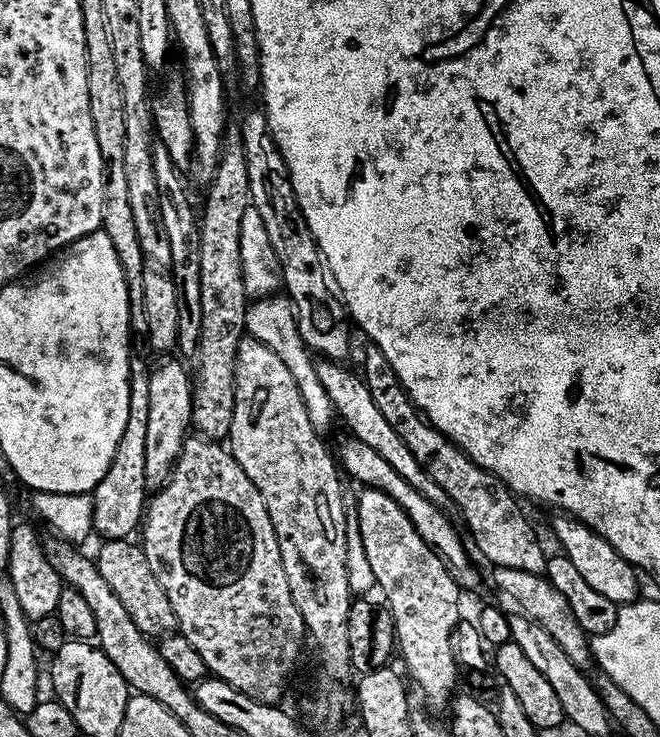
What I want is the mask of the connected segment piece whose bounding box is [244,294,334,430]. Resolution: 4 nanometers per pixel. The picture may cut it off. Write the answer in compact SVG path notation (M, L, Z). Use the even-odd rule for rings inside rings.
M273 294L262 296L260 299L253 299L248 306L244 330L247 335L257 339L274 350L278 357L282 358L282 363L290 370L291 377L297 383L301 392L302 401L305 403L306 412L310 422L317 430L323 430L334 424L334 413L330 397L326 390L322 390L322 382L318 382L316 373L316 363L313 353L304 345L304 339L300 336L300 331L296 325L296 310L292 306L292 301L284 294Z

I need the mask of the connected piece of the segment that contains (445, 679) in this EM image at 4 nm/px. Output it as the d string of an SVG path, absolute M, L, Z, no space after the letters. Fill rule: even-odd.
M369 487L361 492L364 493L356 500L354 524L360 527L364 560L373 578L380 583L383 599L392 611L398 656L404 659L410 680L412 675L413 682L420 687L418 692L423 703L432 710L447 709L457 691L458 669L450 638L462 619L462 589L449 574L448 565L440 561L438 554L434 554L426 542L422 542L422 534L414 530L414 522L410 522L406 510L402 510L390 494Z

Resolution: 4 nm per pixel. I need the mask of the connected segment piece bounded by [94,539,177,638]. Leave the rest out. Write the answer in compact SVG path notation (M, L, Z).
M104 540L100 553L95 553L96 568L106 578L106 586L118 594L118 602L126 606L126 614L134 618L134 626L142 635L149 638L160 638L171 633L177 627L174 606L170 606L170 598L166 598L166 590L162 590L162 582L154 578L154 570L150 570L150 562L146 562L146 554L139 543L132 544L127 540Z

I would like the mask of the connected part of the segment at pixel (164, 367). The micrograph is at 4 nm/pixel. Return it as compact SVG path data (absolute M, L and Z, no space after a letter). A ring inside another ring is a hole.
M164 358L160 365L148 373L150 382L150 414L146 421L146 482L148 488L164 487L178 454L192 428L192 381L193 377L176 360Z

